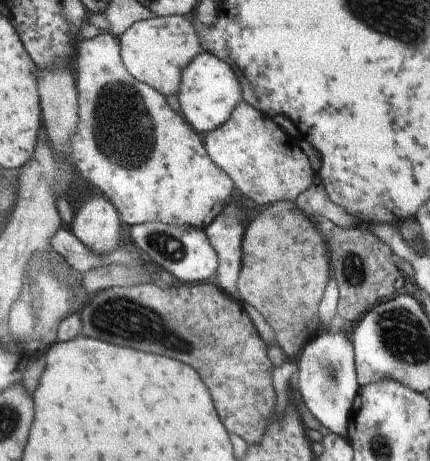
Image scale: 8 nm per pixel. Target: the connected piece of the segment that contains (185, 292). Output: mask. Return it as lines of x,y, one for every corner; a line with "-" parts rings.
209,282
199,285
182,285
179,288
163,284
144,283
110,288
89,298
82,311
82,335
99,339
115,346
136,347
140,351
160,354
190,364
205,381
214,403
229,433
240,436
248,445
259,444
268,426
274,407
272,391
272,365
266,357
266,345
256,331
250,315
230,294

